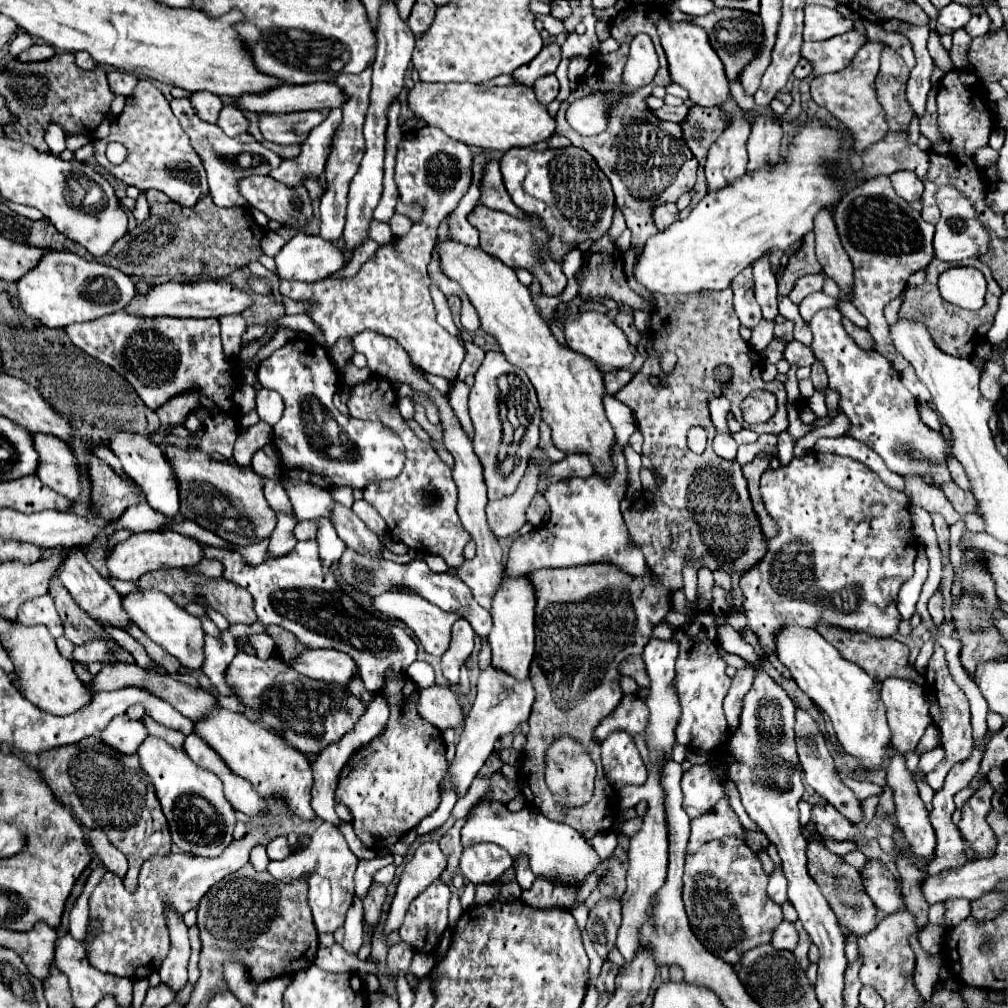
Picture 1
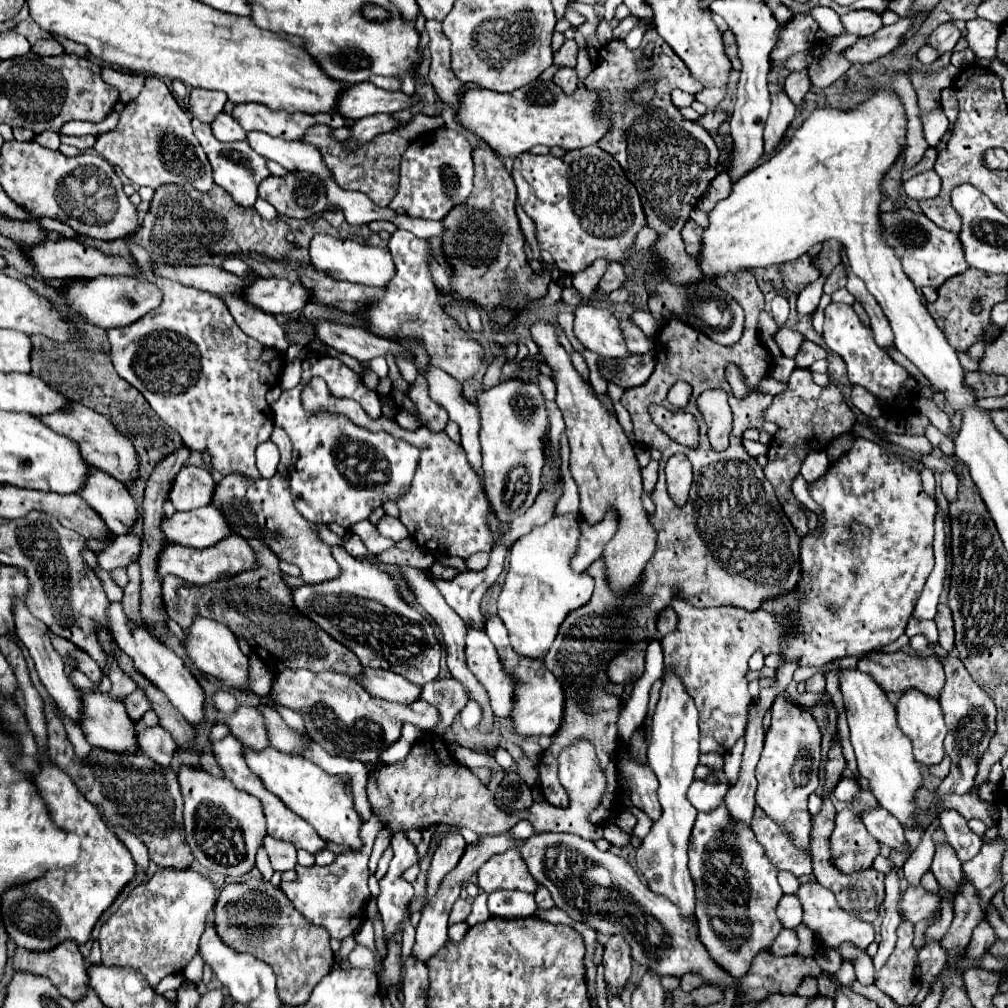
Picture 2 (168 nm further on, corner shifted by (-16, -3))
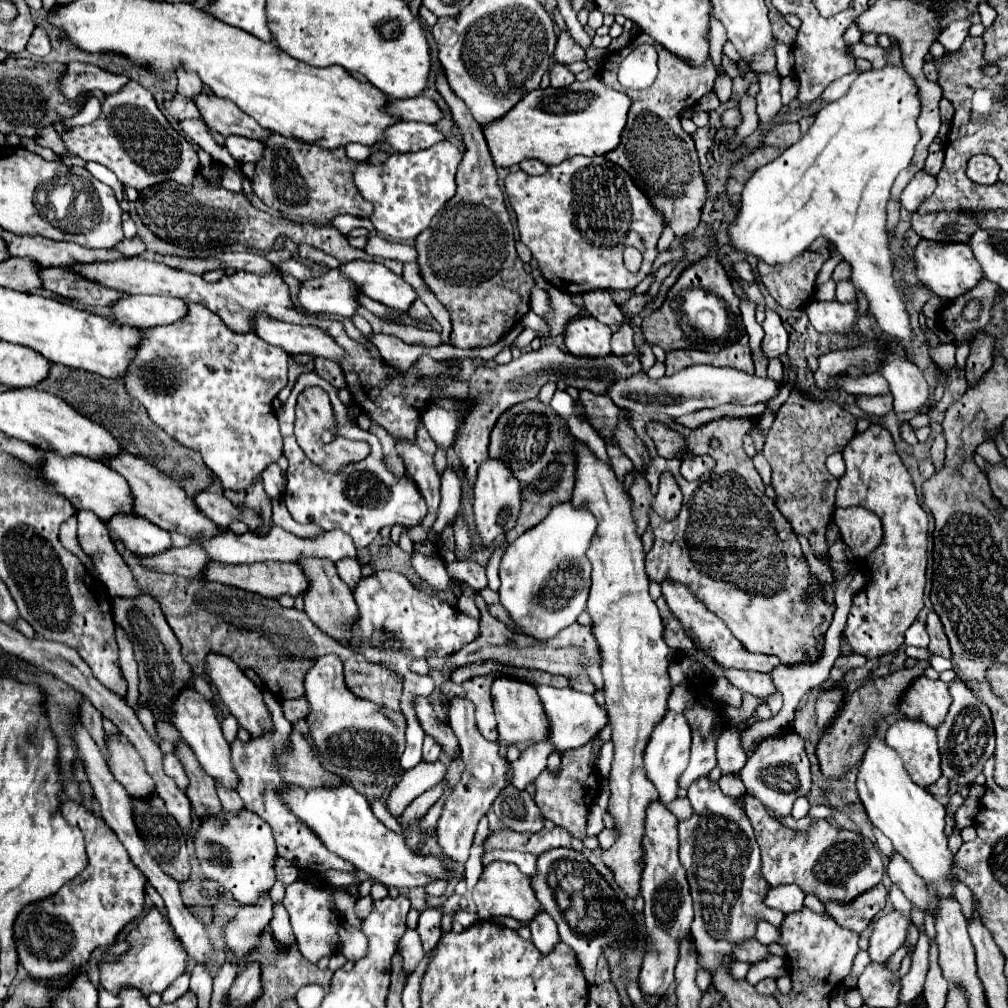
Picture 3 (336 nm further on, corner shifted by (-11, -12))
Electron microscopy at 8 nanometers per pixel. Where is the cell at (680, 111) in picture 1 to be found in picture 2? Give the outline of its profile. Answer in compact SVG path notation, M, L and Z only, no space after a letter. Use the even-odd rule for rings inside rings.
M714 111L714 113L706 113L706 115L702 115L698 121L696 121L696 125L700 125L700 127L704 127L704 129L716 129L722 121L726 119L726 113L724 111Z

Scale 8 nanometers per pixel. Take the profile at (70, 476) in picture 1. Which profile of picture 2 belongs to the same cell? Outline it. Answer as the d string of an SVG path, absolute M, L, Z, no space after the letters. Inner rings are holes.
M92 467L88 483L84 483L80 489L82 491L76 491L76 495L80 495L104 519L110 531L116 535L128 533L138 517L138 505L118 479L112 479L112 475L106 471Z

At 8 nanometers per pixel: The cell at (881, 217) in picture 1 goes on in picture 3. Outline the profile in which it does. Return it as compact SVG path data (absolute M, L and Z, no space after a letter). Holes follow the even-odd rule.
M921 240L921 244L915 248L915 262L917 262L917 278L939 298L955 300L963 292L969 292L973 284L979 284L979 280L983 280L983 272L967 244L939 244Z

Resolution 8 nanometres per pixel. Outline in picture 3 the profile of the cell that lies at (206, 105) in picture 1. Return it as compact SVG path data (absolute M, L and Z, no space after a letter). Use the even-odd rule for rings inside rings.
M179 68L175 76L177 76L177 94L193 98L195 94L203 92L203 82L199 80L199 76L195 76L195 72L187 72L185 68Z

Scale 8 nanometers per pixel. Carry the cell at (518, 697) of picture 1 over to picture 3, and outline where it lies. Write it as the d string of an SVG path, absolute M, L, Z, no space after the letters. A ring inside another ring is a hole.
M535 686L549 720L549 742L553 742L559 750L575 750L583 744L589 744L607 724L605 710L595 702L593 696L571 690L571 688L551 688L551 686Z

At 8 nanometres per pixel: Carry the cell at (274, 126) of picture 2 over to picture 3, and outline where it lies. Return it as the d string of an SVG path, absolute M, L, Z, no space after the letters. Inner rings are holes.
M201 92L199 96L193 98L193 102L197 104L205 124L211 130L221 132L223 136L235 134L235 136L247 136L253 140L261 140L271 134L269 130L255 124L255 120L247 116L245 112L241 112L235 104L231 104L231 100L223 100L215 94Z

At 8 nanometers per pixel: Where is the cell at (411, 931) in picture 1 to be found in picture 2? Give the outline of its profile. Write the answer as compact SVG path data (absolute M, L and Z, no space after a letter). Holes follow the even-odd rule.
M458 897L456 903L452 905L452 911L450 911L450 919L448 919L448 923L454 925L454 923L460 923L460 921L466 921L466 917L470 915L470 911L472 911L470 901Z

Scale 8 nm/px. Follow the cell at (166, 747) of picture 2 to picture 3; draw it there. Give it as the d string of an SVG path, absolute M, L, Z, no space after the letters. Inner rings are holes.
M165 754L163 768L165 768L165 774L171 776L181 790L187 790L189 778L187 778L187 774L185 774L185 770L183 770L183 766L181 766L181 762L179 762L179 758L175 754Z

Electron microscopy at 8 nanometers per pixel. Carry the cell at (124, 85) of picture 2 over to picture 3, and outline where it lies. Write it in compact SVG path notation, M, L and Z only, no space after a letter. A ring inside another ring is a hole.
M71 62L67 64L65 74L59 78L59 90L67 100L77 100L89 90L113 94L115 90L119 90L119 86L125 86L127 80L129 78L125 74L115 74L93 64Z

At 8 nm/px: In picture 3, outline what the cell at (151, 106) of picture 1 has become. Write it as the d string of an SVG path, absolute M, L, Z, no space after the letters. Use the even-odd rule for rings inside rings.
M127 82L119 92L105 94L99 118L93 124L67 130L61 134L61 140L73 156L107 166L125 186L133 186L137 190L155 186L163 180L191 184L195 170L199 168L193 146L171 128L167 118L157 108L151 92L139 82Z

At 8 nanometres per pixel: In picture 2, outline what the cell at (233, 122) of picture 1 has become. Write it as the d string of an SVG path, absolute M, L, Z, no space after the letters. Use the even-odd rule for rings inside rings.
M222 113L216 117L216 121L212 123L212 133L220 141L242 141L246 137L246 131L228 113Z

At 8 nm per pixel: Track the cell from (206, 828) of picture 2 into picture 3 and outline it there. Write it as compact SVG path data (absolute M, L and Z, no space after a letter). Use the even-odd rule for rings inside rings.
M241 812L239 816L225 814L225 818L215 818L201 822L199 834L193 840L197 860L207 878L223 884L239 904L257 904L275 884L275 858L277 848L271 828L253 812Z

